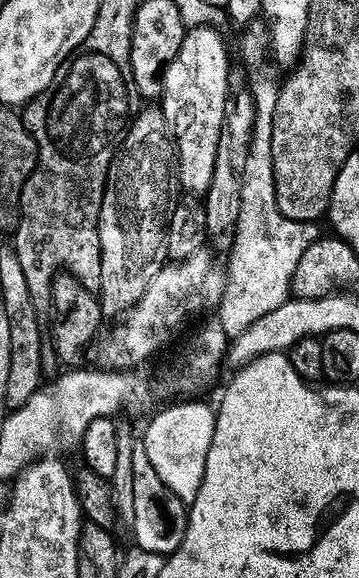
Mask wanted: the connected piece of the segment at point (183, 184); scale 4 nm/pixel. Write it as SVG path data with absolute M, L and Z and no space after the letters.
M212 27L188 29L178 57L164 70L162 108L175 139L179 186L196 197L207 192L210 179L214 177L214 153L218 150L218 133L228 99L229 70L228 47Z

